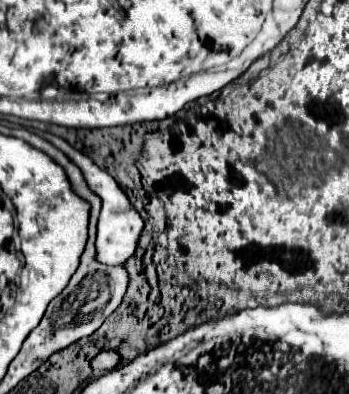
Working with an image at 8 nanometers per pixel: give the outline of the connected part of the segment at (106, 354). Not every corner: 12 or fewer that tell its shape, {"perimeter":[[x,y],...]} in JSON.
{"perimeter":[[103,350],[91,360],[95,376],[101,370],[113,370],[119,354]]}

